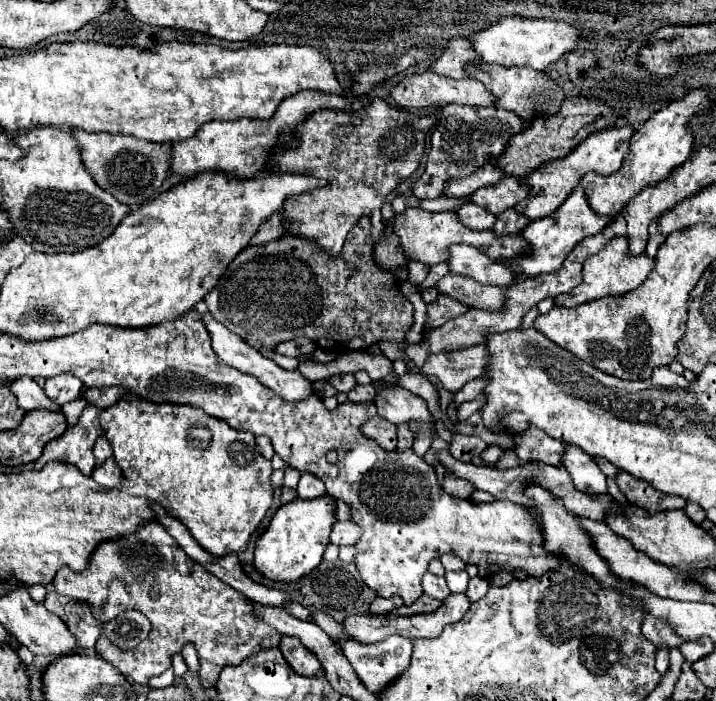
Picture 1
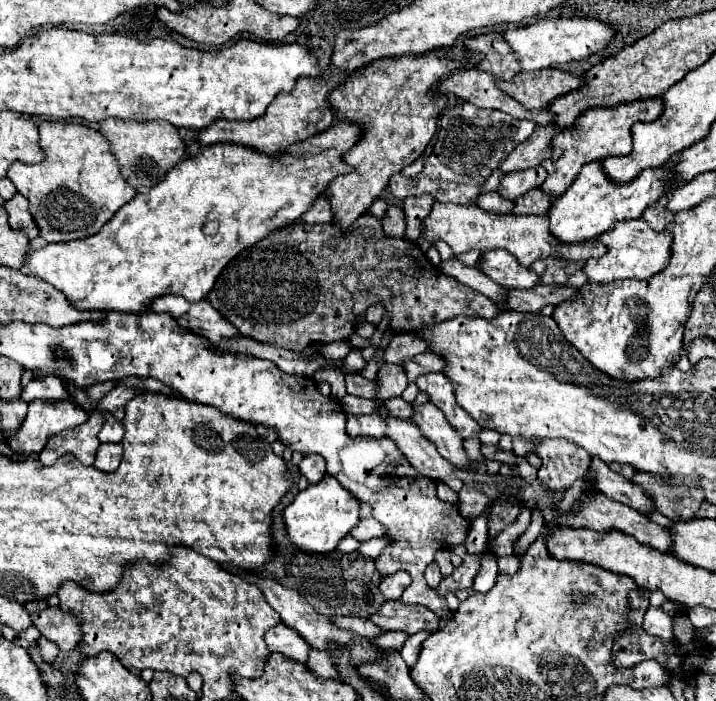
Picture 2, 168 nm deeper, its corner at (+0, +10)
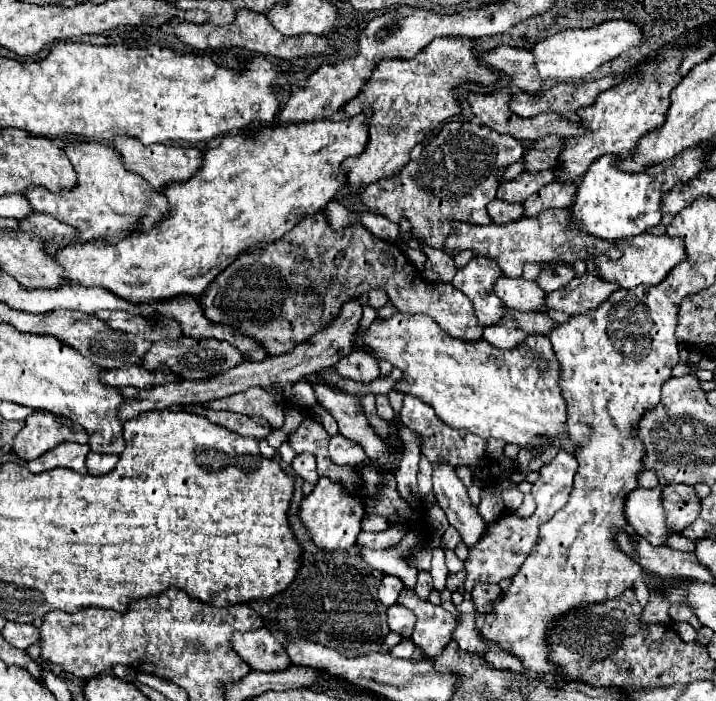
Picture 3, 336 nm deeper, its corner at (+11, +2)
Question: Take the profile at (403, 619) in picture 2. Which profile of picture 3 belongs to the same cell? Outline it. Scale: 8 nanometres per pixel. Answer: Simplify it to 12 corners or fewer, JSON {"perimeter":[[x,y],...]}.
{"perimeter":[[399,603],[387,611],[391,631],[411,637],[415,617]]}

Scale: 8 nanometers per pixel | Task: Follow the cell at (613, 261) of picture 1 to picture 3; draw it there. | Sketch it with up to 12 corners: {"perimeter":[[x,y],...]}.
{"perimeter":[[649,233],[597,259],[601,279],[659,285],[687,255],[681,239]]}

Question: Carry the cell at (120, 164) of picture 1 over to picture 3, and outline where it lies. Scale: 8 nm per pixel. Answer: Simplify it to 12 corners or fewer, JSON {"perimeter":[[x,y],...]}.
{"perimeter":[[133,137],[113,145],[125,167],[157,191],[201,167],[195,147],[145,147]]}

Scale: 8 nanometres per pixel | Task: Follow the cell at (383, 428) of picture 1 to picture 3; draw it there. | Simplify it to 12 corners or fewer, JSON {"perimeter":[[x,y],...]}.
{"perimeter":[[343,435],[329,439],[335,465],[359,465],[367,457],[359,443]]}

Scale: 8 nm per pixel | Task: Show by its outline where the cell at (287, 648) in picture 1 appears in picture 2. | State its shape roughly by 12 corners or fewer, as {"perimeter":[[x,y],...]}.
{"perimeter":[[284,623],[268,629],[270,651],[298,663],[308,661],[312,647]]}

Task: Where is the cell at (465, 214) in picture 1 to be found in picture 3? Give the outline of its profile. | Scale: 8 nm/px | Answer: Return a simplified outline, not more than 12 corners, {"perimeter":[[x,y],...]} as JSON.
{"perimeter":[[491,201],[487,211],[495,223],[523,217],[523,205]]}

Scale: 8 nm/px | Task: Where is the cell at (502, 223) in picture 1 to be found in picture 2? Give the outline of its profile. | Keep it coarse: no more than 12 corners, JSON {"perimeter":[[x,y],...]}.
{"perimeter":[[540,189],[514,199],[512,215],[546,213],[552,197]]}

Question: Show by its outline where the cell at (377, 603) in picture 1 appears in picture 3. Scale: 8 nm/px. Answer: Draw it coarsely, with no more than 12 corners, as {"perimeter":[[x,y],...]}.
{"perimeter":[[385,575],[379,585],[379,601],[385,607],[397,603],[403,589],[399,577]]}

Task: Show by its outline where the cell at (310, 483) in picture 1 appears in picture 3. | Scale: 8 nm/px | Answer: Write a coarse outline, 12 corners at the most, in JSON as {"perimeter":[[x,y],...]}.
{"perimeter":[[311,453],[295,455],[291,467],[309,483],[317,483],[317,465]]}

